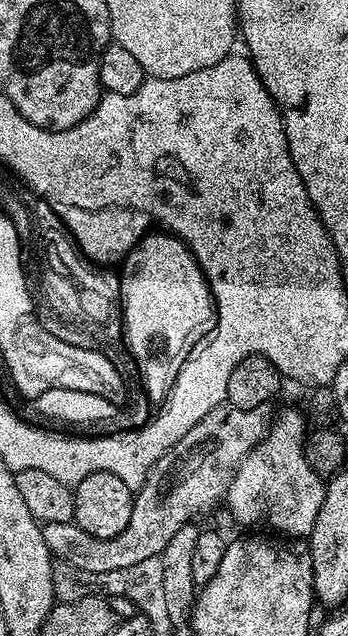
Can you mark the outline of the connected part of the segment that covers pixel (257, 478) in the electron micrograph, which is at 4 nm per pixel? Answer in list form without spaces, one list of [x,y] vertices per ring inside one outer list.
[[[299,409],[285,410],[281,415],[272,419],[269,431],[265,434],[265,439],[259,445],[253,447],[253,451],[248,454],[239,464],[239,468],[235,472],[235,480],[231,480],[231,488],[227,495],[227,507],[233,513],[233,518],[237,522],[242,522],[245,526],[270,526],[273,530],[278,530],[278,535],[284,536],[289,540],[305,540],[308,539],[311,528],[315,528],[315,516],[319,516],[319,504],[323,504],[323,496],[325,495],[325,482],[322,475],[315,473],[311,468],[311,464],[305,455],[305,443],[307,441],[307,418]]]

